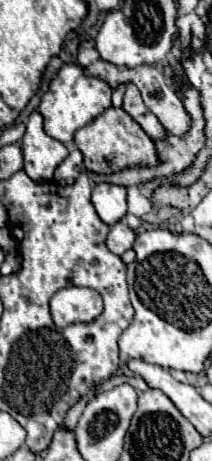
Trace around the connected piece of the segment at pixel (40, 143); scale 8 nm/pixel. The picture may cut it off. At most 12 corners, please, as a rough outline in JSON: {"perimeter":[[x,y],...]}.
{"perimeter":[[33,112],[25,124],[25,172],[51,182],[69,154],[67,146],[43,130]]}

